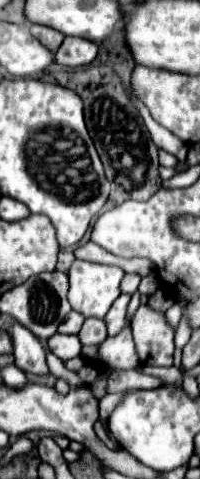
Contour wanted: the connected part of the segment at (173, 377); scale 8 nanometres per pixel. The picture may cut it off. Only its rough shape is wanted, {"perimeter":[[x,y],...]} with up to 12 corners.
{"perimeter":[[139,366],[139,372],[159,378],[163,386],[181,386],[183,376],[175,366]]}

